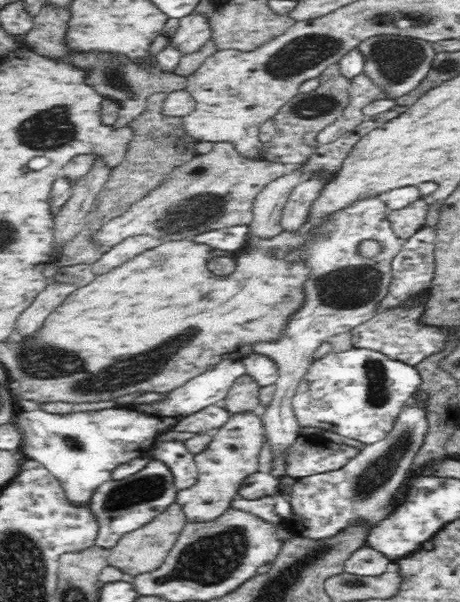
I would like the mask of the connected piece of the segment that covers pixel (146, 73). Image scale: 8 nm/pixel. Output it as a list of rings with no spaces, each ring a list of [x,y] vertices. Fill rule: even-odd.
[[[95,55],[95,57],[75,57],[77,65],[87,65],[91,69],[91,77],[87,81],[91,81],[91,87],[97,89],[99,95],[105,95],[112,100],[118,102],[120,108],[117,112],[116,120],[109,125],[112,131],[117,129],[129,129],[138,117],[141,117],[147,109],[148,97],[157,92],[165,92],[186,89],[187,78],[175,74],[173,71],[167,73],[165,71],[156,71],[150,63],[147,66],[135,65],[125,56],[111,57],[111,55]]]

